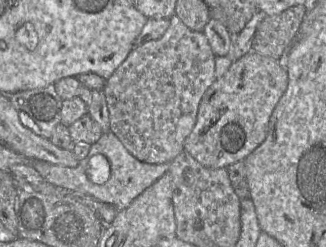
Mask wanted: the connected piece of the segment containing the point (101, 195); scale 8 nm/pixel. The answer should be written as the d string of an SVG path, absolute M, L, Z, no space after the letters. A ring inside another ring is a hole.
M111 131L103 133L97 142L90 146L88 155L76 167L55 165L41 160L27 159L28 163L49 183L73 192L79 196L90 196L104 225L110 224L118 210L128 207L145 189L169 171L169 163L148 164L136 159Z

